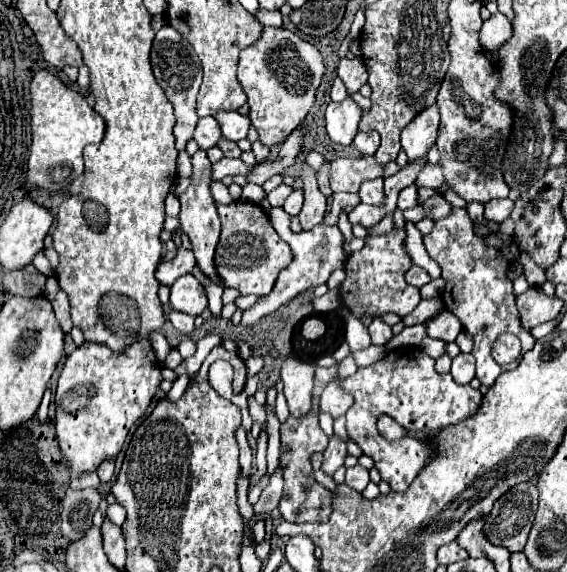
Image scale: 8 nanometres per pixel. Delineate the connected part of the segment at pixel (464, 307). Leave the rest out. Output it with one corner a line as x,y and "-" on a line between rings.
454,208
450,216
436,222
432,234
424,236
424,246
430,258
440,264
442,278
446,280
446,288
442,292
444,306
458,316
464,330
474,338
472,356
476,358
476,378
484,386
492,386
494,380
502,374
502,366
492,358
492,346
500,334
512,332
522,342
522,354
512,364
508,364
506,370
516,368
522,356
536,344
530,330
522,328
522,322
518,320
516,296
512,292
512,282
506,278
508,262
500,258
500,252
496,248
488,248
484,244
484,238
478,238
474,234
468,212
458,208

